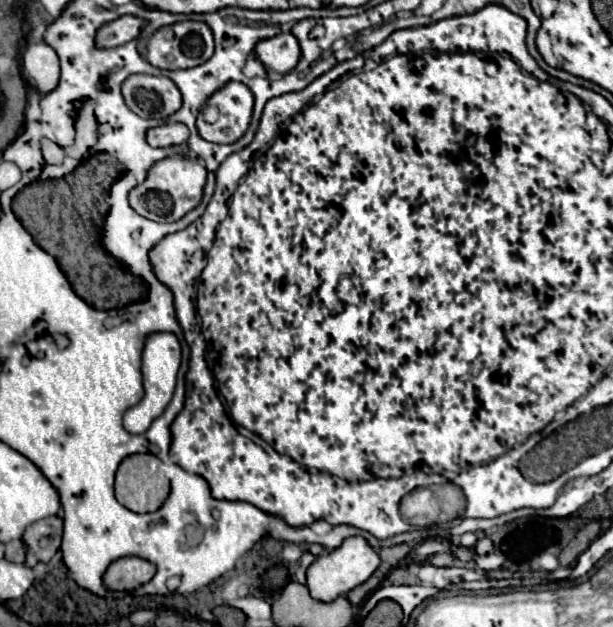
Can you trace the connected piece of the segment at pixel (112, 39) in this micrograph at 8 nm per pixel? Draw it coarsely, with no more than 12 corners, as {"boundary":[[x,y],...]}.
{"boundary":[[120,16],[98,30],[96,46],[114,48],[138,38],[146,20]]}

